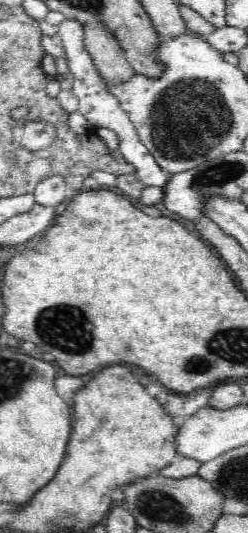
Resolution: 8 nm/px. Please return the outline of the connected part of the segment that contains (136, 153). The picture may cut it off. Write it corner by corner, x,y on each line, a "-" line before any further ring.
64,19
60,24
57,35
63,40
65,58
68,62
68,68
73,76
73,82
70,84
70,89
74,96
78,98
79,105
77,110
83,114
86,120
94,126
100,128
109,128
113,130
119,138
119,153
123,159
136,168
135,174
145,184
145,186
160,186
164,187
166,182
171,179
171,174
162,171
160,165
155,161
155,158
150,154
150,151
140,142
137,135
137,130
132,124
128,113
121,107
120,101
116,99
114,93
110,92
106,87
106,81
98,72
93,62
93,57
86,47
84,47
84,25
77,20

